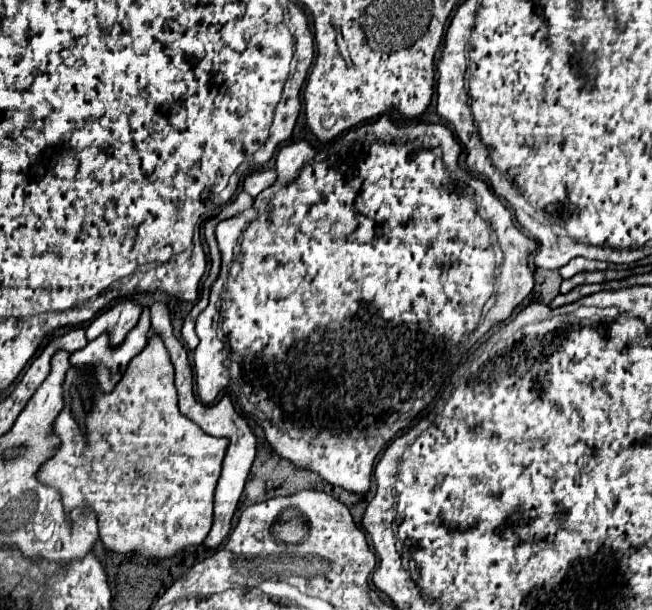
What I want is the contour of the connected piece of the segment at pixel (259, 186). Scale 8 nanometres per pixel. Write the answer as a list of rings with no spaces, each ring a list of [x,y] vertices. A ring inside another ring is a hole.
[[[255,169],[243,179],[243,191],[251,197],[257,197],[263,189],[267,189],[275,181],[275,169]]]

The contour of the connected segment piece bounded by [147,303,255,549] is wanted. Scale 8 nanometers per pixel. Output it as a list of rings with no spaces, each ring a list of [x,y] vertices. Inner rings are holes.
[[[165,303],[151,305],[151,327],[149,327],[149,333],[147,333],[147,341],[153,335],[159,335],[163,339],[163,343],[165,343],[165,347],[169,351],[169,359],[171,359],[171,363],[175,367],[175,387],[177,387],[177,393],[179,393],[179,411],[185,417],[189,417],[191,421],[195,421],[205,433],[229,439],[227,455],[225,455],[225,461],[223,461],[223,473],[221,473],[221,479],[217,483],[217,493],[215,493],[215,523],[213,523],[213,529],[209,531],[207,539],[203,541],[203,547],[215,549],[215,547],[219,547],[227,539],[227,535],[231,531],[231,519],[233,519],[237,501],[239,501],[239,497],[243,493],[245,479],[247,479],[249,469],[251,469],[253,459],[255,459],[255,435],[251,433],[245,417],[241,417],[235,411],[229,395],[225,395],[219,403],[213,403],[213,405],[203,405],[193,395],[193,389],[191,389],[191,363],[187,361],[187,351],[185,351],[183,343],[177,341],[175,335],[173,335],[173,327],[171,327],[171,319],[169,319],[169,309],[165,307]]]

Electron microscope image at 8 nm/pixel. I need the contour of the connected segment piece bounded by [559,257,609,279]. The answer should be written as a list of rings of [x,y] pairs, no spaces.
[[[575,257],[571,259],[565,267],[559,269],[559,275],[563,279],[569,279],[581,271],[603,271],[603,269],[609,269],[609,263],[601,263],[601,261],[589,261],[589,259],[583,259],[583,257]]]

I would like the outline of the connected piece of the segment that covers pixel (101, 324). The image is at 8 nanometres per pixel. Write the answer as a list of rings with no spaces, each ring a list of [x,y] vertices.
[[[123,299],[113,309],[105,311],[97,319],[93,319],[85,329],[85,337],[87,337],[87,341],[93,341],[99,335],[107,333],[109,345],[119,347],[121,341],[125,339],[125,335],[137,323],[139,315],[141,315],[141,307],[135,305],[131,299]]]

